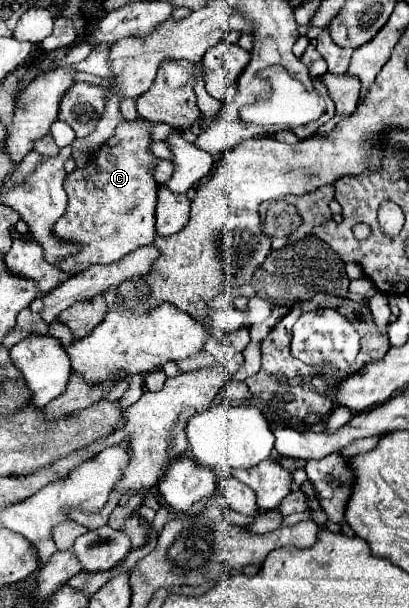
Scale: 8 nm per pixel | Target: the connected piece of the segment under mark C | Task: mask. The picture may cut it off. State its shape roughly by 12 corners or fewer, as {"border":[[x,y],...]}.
{"border":[[120,121],[66,175],[54,235],[78,275],[150,245],[154,121]]}

